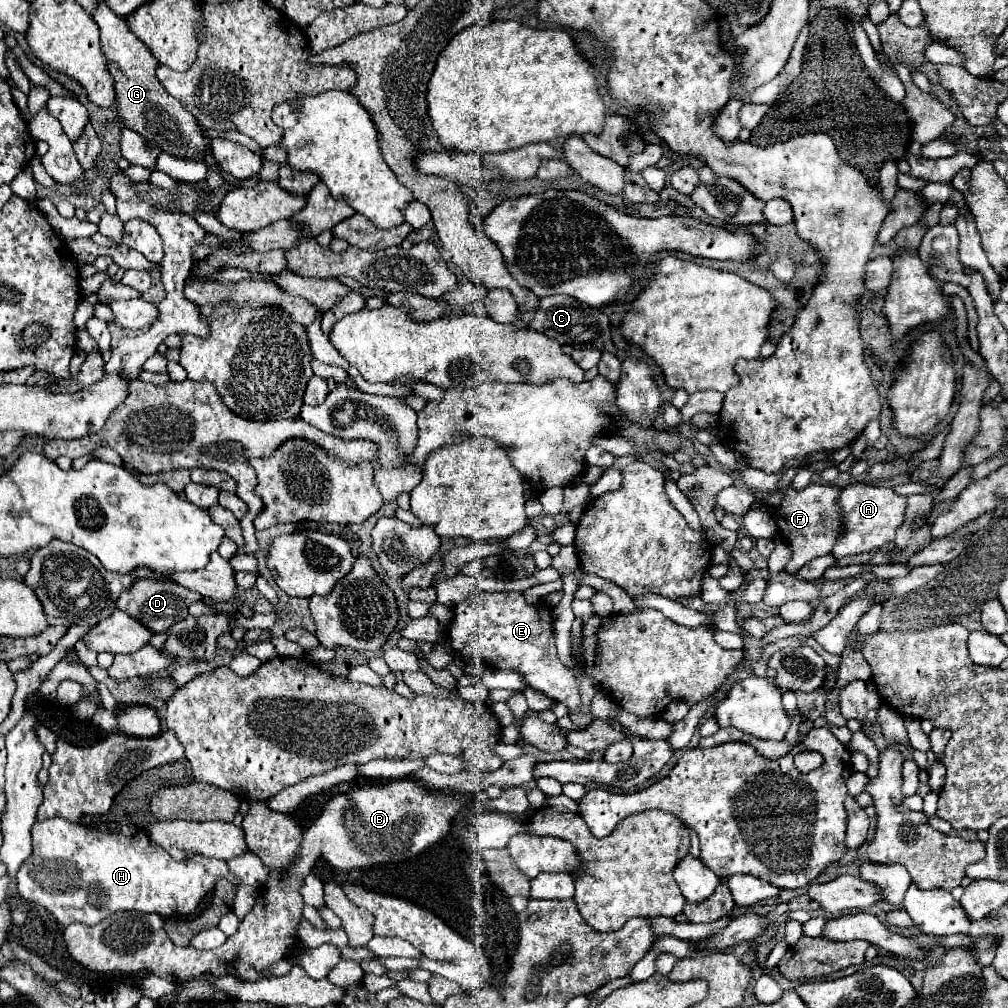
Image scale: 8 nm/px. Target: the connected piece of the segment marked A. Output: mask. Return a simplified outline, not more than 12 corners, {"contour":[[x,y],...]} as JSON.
{"contour":[[854,483],[840,491],[836,559],[892,543],[906,497]]}

